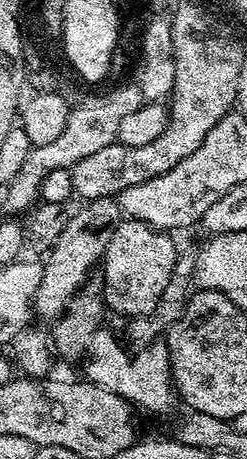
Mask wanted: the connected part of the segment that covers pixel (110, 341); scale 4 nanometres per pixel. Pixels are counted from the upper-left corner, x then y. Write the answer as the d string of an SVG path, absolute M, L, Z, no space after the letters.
M101 331L95 337L95 340L89 350L89 358L91 362L87 365L86 380L91 381L95 385L113 391L117 395L121 395L125 400L131 402L136 410L147 413L167 413L174 405L177 405L177 394L175 387L171 383L171 360L167 354L166 344L163 343L147 343L139 349L135 354L130 357L127 354L127 349L114 337L113 334L107 333L108 331Z

